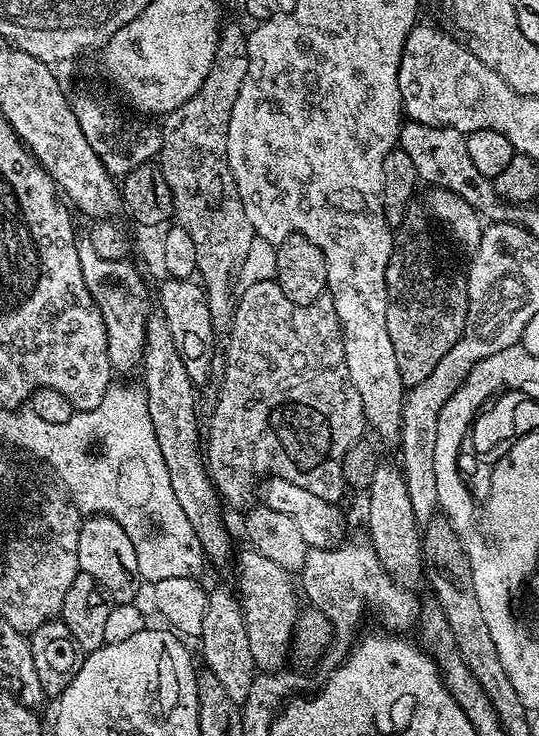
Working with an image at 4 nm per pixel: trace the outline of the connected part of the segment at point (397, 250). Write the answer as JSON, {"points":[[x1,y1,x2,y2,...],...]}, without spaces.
{"points":[[419,202,409,204,403,224,399,225,392,242,390,262,386,266,388,305,386,306,386,334,390,334,390,346,394,346,394,359,398,362,398,374,406,386,422,382,434,374,434,366,450,354,454,342,464,332,468,309,468,278,452,264,443,264,436,253,432,232,428,229,428,216]]}

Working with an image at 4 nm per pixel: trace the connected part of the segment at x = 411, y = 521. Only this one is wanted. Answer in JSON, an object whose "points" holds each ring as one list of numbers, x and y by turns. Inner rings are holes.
{"points":[[384,462,377,463,374,478,366,489,368,496,368,532,377,556,390,575,403,585,422,576,422,532,411,510,410,496,403,471]]}

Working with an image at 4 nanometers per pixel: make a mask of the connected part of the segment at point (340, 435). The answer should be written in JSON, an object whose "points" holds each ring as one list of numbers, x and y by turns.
{"points":[[275,279,256,280,235,301,232,322,227,329,228,349,224,352,224,381,220,384,220,393,216,396,216,409,212,412,212,421,206,424,206,465,208,476,212,480,216,493,225,505,243,509,254,500,254,481,257,478,277,476,286,478,286,482,294,482,294,486,302,486,302,490,310,490,317,498,328,504,336,504,346,493,344,475,342,474,342,458,354,442,365,435,366,425,362,398,358,398,358,390,354,390,354,382,350,382,346,362,344,361,344,339,340,333,340,323,336,311,327,299,321,298,312,305,295,305,282,294]]}

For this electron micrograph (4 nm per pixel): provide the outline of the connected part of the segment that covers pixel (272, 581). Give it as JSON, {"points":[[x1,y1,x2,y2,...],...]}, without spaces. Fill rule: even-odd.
{"points":[[245,548,236,560,236,589,253,662,259,671,283,669,289,659,292,635,300,606,296,604,296,586,291,573,251,548]]}

